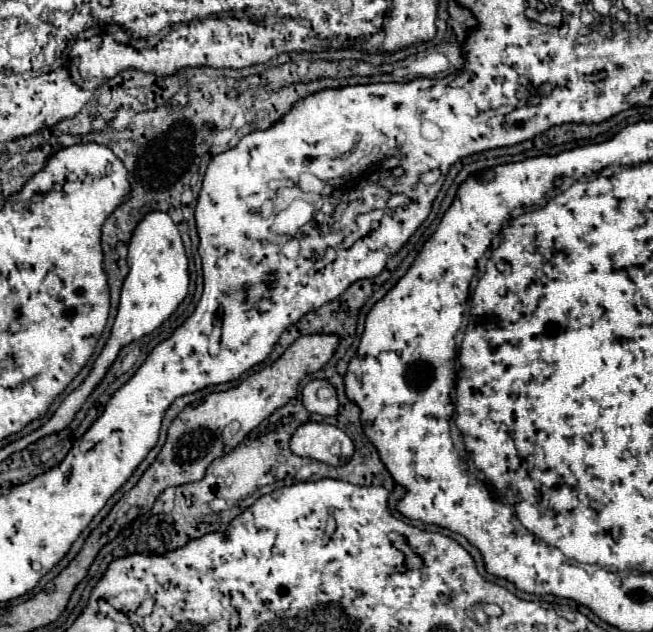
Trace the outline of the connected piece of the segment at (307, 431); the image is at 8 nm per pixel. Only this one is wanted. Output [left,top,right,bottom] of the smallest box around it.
[291,421,355,465]

